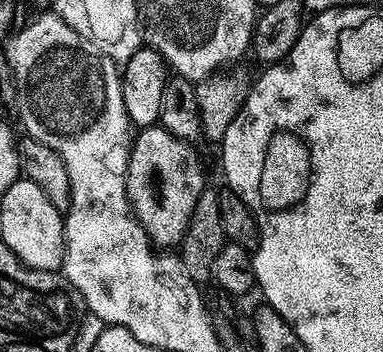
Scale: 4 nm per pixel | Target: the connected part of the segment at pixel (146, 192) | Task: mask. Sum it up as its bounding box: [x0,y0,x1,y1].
[126,126,206,250]

